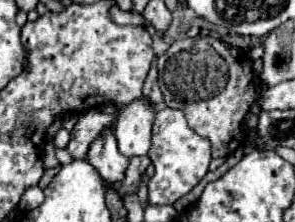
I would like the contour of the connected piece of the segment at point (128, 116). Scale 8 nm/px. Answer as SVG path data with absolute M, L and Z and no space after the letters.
M141 97L125 105L117 117L117 123L113 127L119 151L125 157L145 155L151 147L151 127L157 115L157 107Z

